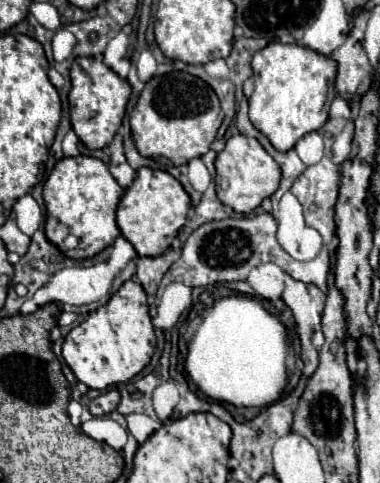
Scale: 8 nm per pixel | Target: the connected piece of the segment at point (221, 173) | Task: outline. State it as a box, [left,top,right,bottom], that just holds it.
[216,134,280,214]

